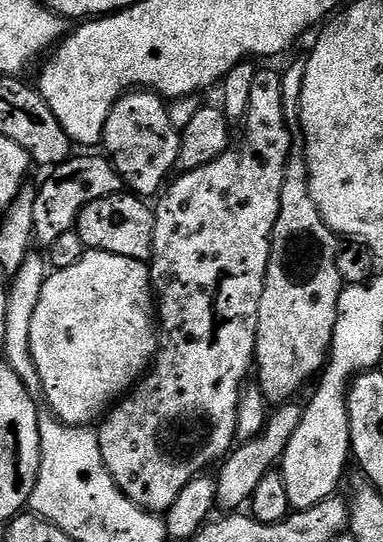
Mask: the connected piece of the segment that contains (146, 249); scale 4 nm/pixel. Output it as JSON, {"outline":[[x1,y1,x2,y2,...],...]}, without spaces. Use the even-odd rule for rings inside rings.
{"outline":[[122,191,92,201,77,216,75,231,83,239,86,250,98,249,111,255,123,255,127,259,148,262,153,255,153,236,155,235,155,213,149,209,142,198]]}

